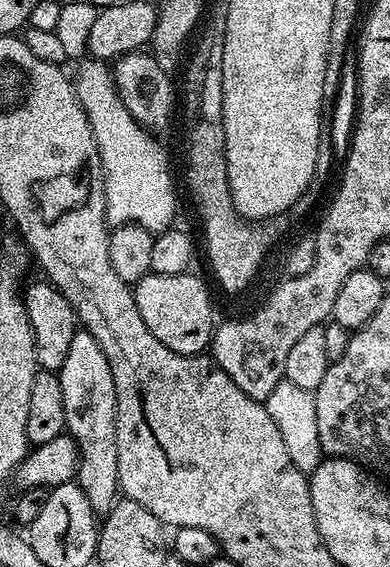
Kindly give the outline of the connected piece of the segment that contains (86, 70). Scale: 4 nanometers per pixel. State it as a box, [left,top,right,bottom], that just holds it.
[74,61,176,233]

